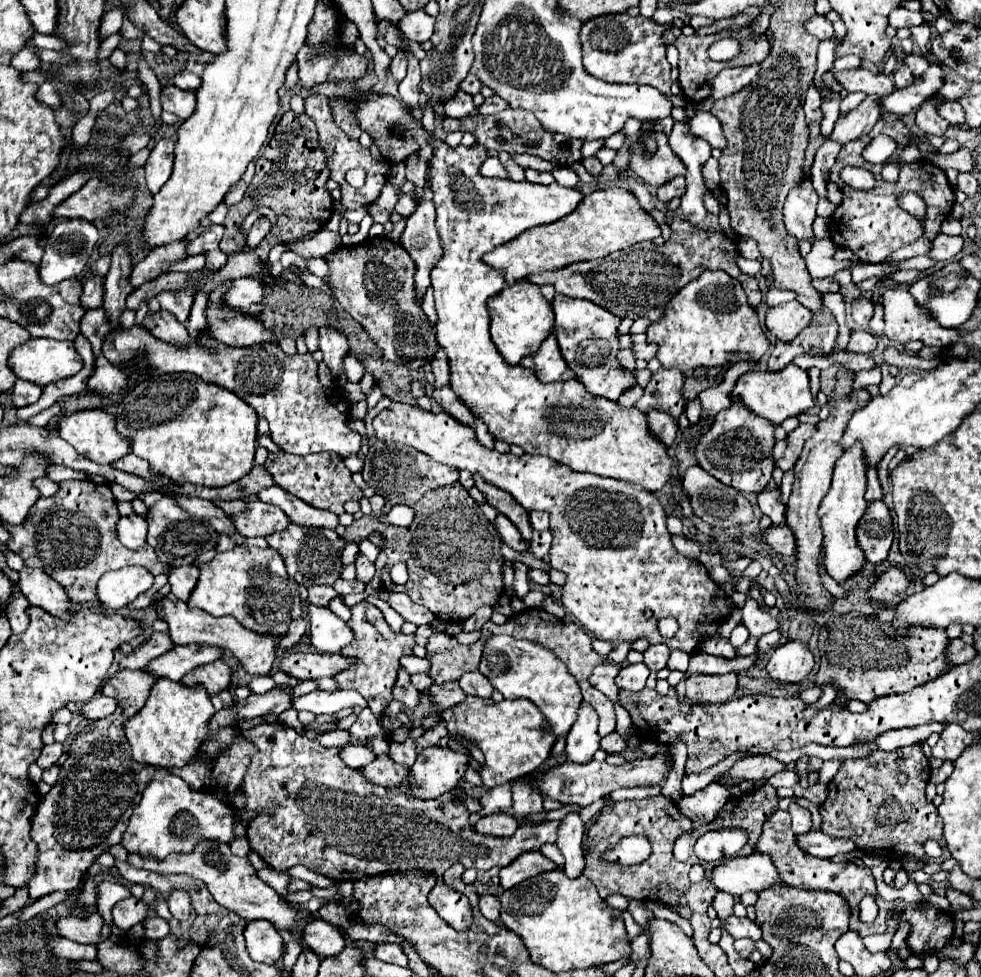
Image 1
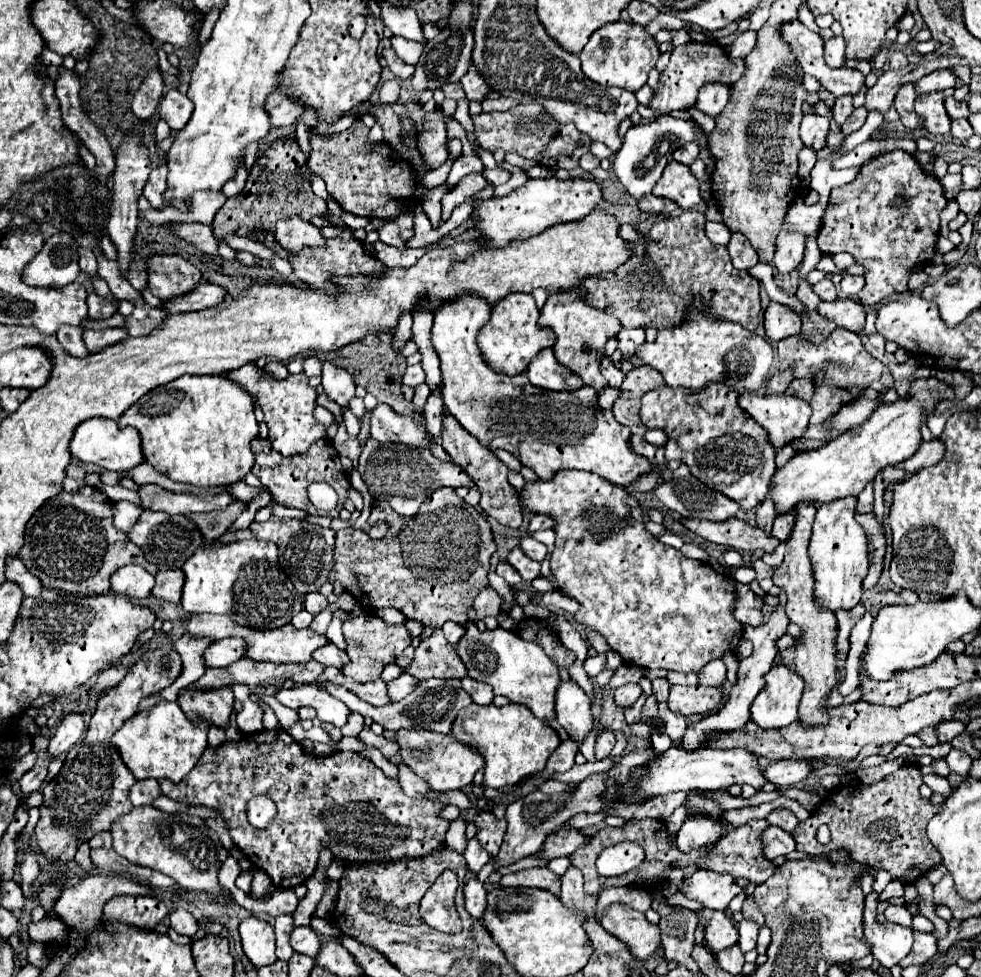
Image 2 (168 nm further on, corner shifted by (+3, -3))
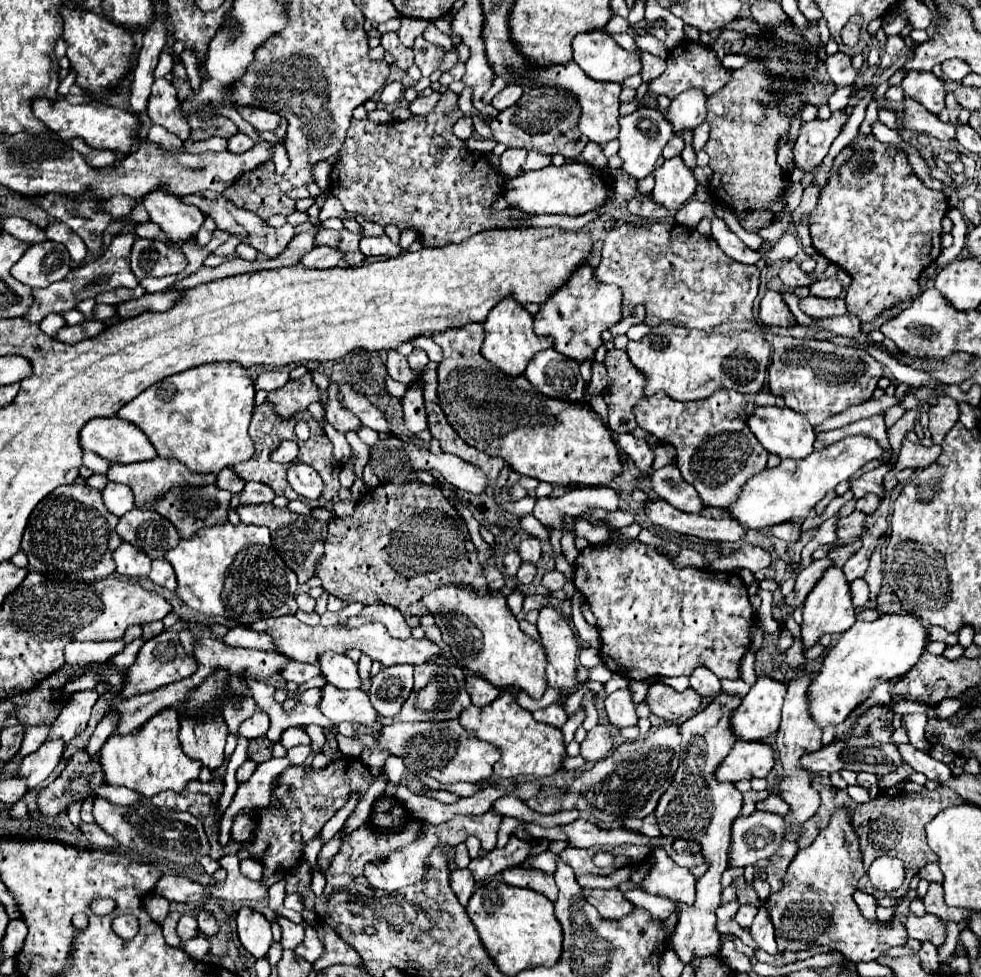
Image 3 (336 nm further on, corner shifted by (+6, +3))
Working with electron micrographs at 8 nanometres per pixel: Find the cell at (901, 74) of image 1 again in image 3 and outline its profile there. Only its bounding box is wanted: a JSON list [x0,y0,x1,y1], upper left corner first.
[900,97,956,141]

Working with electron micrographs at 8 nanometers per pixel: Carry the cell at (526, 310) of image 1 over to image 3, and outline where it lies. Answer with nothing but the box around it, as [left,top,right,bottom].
[482,297,552,375]

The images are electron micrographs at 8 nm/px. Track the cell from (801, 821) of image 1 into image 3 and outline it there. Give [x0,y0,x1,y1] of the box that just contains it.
[756,793,790,815]

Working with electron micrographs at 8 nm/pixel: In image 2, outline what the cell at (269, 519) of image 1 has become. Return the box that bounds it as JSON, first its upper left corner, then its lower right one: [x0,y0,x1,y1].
[185,501,245,541]

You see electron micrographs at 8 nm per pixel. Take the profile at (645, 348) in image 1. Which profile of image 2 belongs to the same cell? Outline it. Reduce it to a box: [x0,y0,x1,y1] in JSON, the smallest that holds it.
[617,329,641,355]

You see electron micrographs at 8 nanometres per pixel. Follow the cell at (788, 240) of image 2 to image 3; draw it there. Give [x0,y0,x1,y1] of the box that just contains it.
[778,259,810,289]

